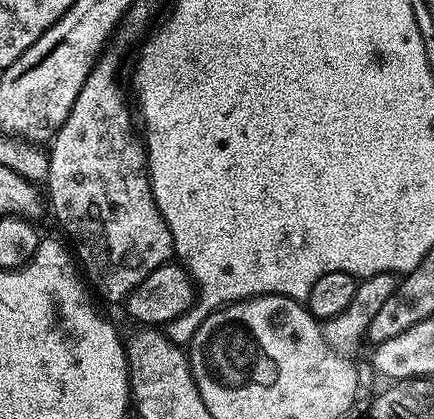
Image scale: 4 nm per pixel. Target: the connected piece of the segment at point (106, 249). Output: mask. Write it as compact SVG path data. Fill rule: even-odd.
M111 52L105 53L100 61L96 63L95 68L90 72L90 76L86 76L86 84L82 84L82 92L78 92L78 100L74 100L74 108L70 108L70 116L66 116L62 128L56 133L55 138L52 139L50 149L47 151L47 205L48 202L52 205L52 214L56 217L57 224L64 229L65 236L63 235L63 237L70 243L71 249L74 251L75 261L82 267L83 277L90 283L91 289L95 291L97 295L100 293L106 301L117 302L117 304L123 303L125 295L131 293L132 289L135 288L140 281L146 280L155 269L171 263L174 258L170 228L166 224L166 220L162 216L162 212L158 208L158 204L152 195L152 180L148 177L148 168L146 165L146 147L143 141L138 137L137 127L136 130L132 127L132 114L134 118L133 107L132 110L128 107L128 94L124 91L123 84L120 83L120 62Z

